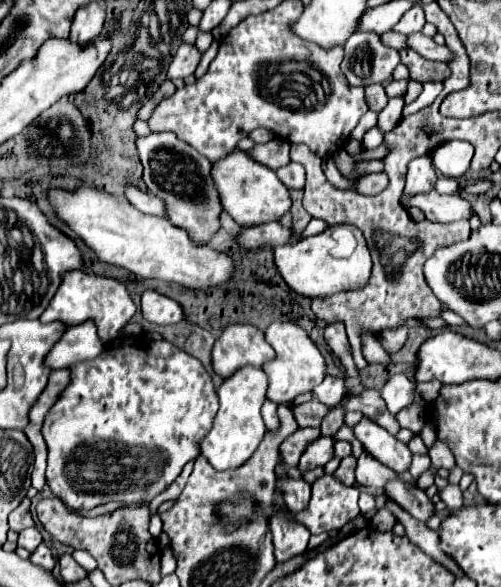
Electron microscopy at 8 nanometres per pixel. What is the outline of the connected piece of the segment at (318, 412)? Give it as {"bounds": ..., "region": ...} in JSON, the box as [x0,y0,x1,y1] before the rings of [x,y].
{"bounds":[292,399,330,427],"region":[[[312,399],[308,403],[294,405],[292,411],[294,411],[294,417],[296,417],[300,427],[318,427],[322,423],[322,419],[324,419],[324,413],[328,413],[330,407],[326,407],[324,403]]]}

